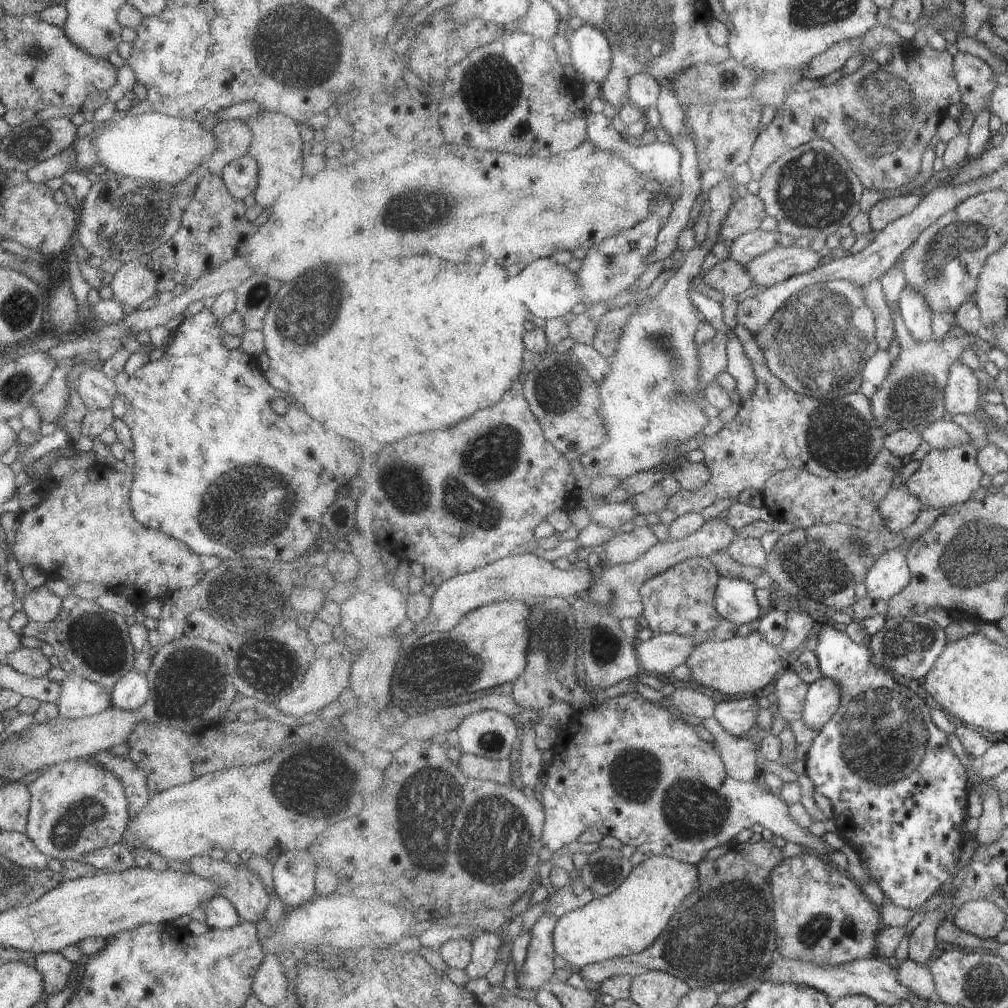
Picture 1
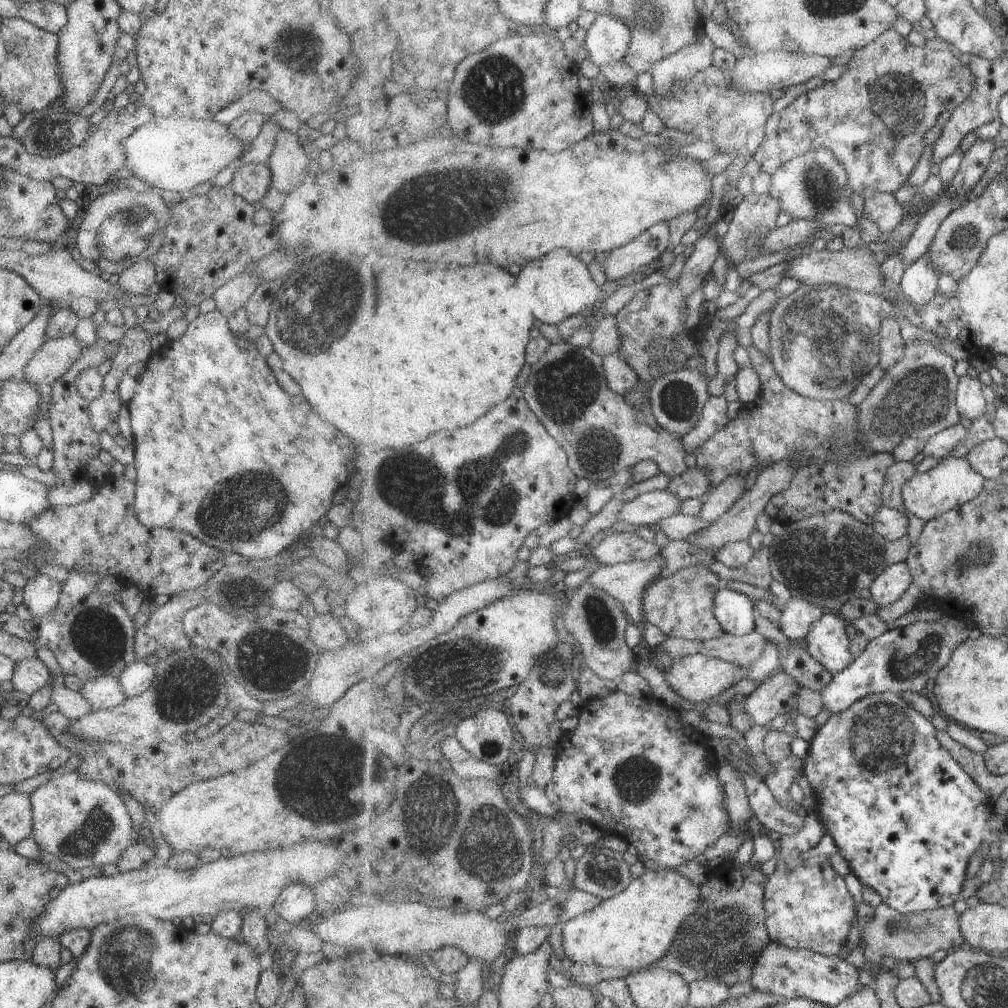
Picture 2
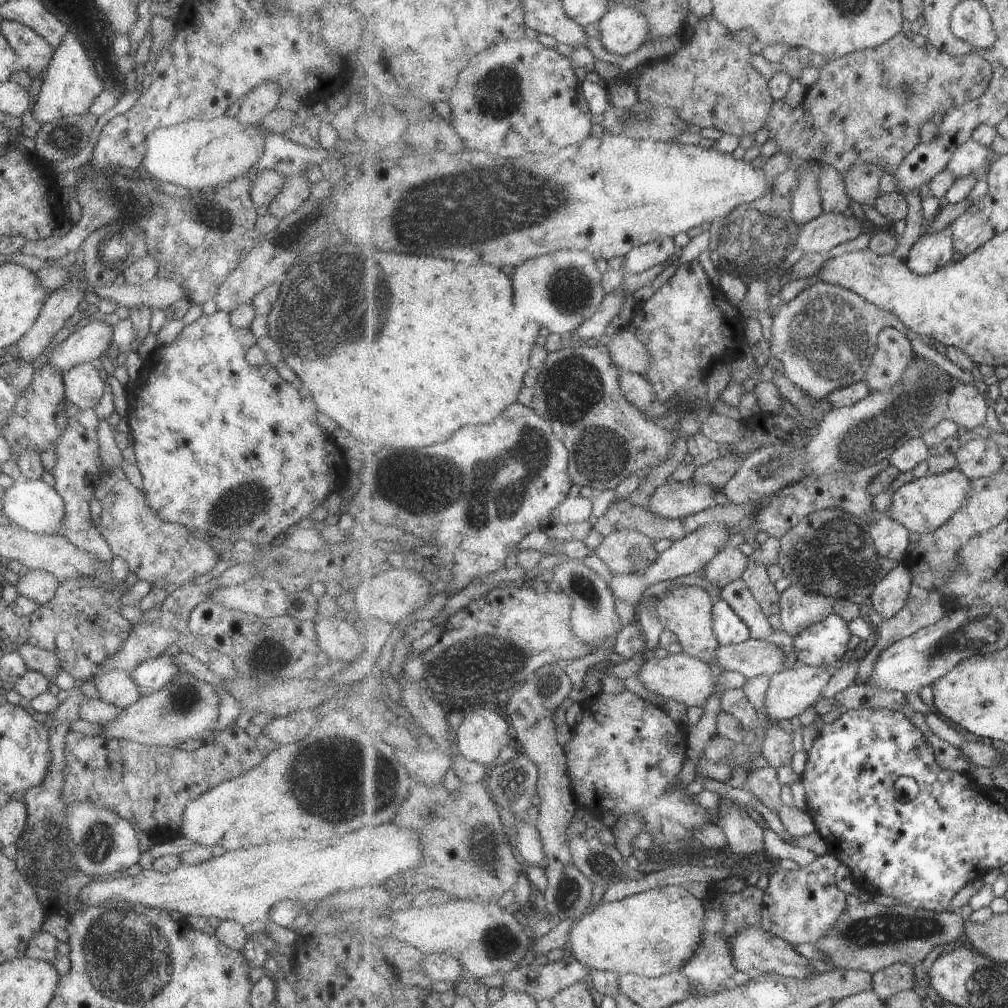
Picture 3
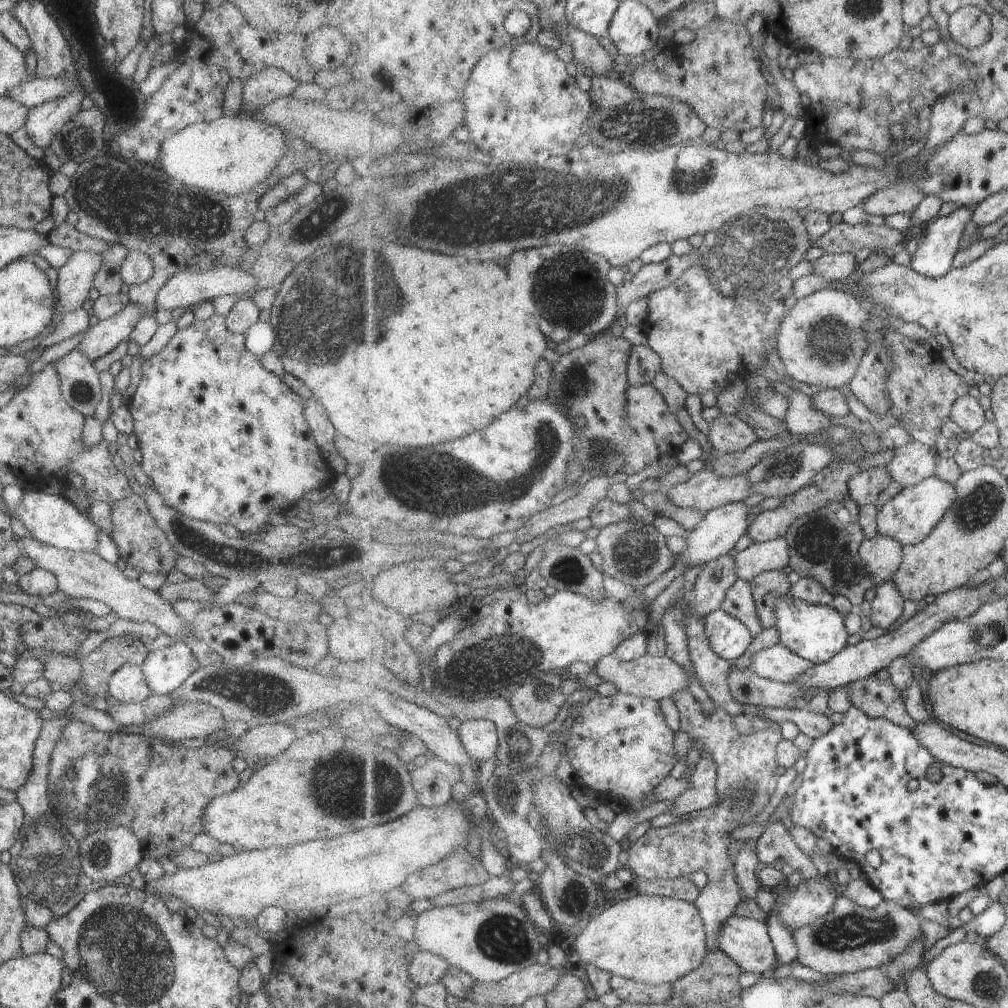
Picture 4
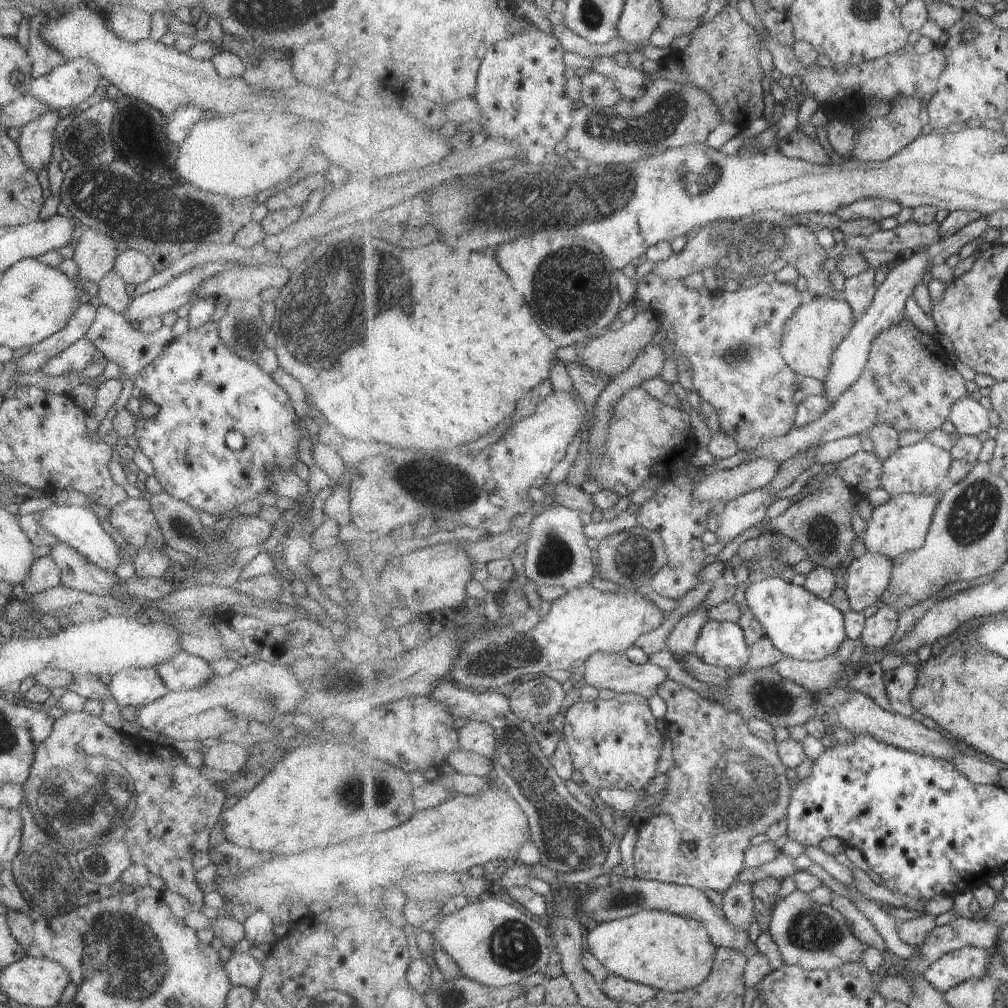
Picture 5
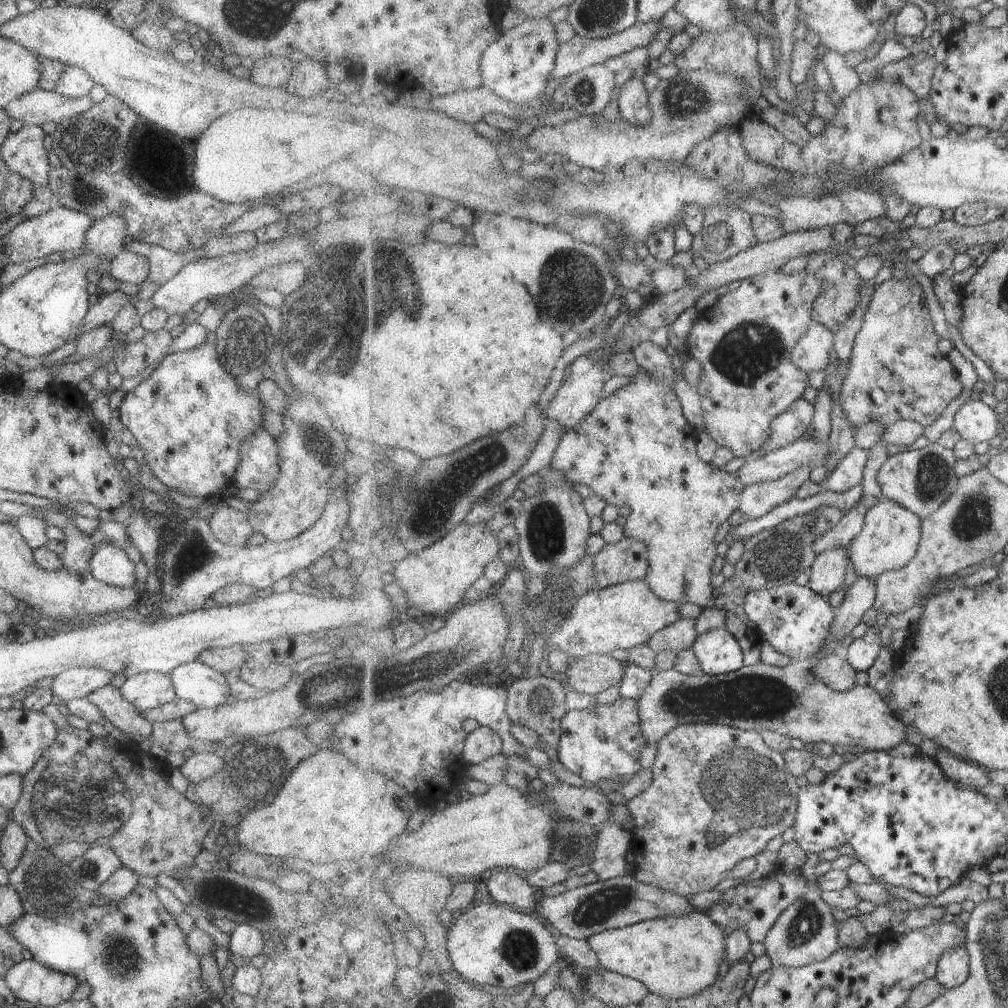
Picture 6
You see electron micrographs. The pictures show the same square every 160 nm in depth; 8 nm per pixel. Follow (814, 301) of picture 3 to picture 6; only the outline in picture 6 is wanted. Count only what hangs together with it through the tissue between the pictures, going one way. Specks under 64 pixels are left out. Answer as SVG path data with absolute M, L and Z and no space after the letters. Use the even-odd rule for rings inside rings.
M815 320L808 333L796 344L792 360L806 373L826 372L831 362L834 340L835 333Z

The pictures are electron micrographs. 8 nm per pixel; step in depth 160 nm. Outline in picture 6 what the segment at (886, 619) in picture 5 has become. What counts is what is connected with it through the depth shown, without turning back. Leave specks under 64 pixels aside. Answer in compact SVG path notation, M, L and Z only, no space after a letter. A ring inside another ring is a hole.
M870 626L863 638L854 639L847 650L843 652L856 671L868 672L875 664L882 647L881 634L879 633L881 629L881 626Z

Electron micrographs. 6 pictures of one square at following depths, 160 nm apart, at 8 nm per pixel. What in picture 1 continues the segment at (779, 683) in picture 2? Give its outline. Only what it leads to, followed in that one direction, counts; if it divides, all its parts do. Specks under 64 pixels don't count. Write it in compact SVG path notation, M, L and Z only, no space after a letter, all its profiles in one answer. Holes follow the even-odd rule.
M753 695L741 700L717 699L714 718L732 736L743 738L756 729L757 716L764 706L764 701Z

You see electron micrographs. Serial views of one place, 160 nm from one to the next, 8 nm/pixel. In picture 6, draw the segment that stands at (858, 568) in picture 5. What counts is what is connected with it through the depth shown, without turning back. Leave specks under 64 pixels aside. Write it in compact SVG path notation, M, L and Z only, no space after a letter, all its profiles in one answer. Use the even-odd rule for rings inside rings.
M859 577L845 590L845 602L836 610L832 641L814 657L807 660L793 661L789 666L776 667L762 660L754 665L745 665L737 672L731 674L711 675L686 675L676 668L661 671L655 674L645 694L638 699L639 716L642 720L642 735L646 736L646 744L658 744L671 731L681 725L719 723L729 725L744 731L773 731L789 738L798 738L804 743L816 745L827 743L831 746L839 744L841 747L857 746L858 744L871 751L889 751L901 742L905 742L907 725L896 716L892 708L886 703L882 694L867 684L865 687L857 686L844 693L830 689L819 677L814 675L814 668L827 657L840 653L841 642L851 636L853 629L861 623L863 616L869 608L874 608L876 601L876 580Z

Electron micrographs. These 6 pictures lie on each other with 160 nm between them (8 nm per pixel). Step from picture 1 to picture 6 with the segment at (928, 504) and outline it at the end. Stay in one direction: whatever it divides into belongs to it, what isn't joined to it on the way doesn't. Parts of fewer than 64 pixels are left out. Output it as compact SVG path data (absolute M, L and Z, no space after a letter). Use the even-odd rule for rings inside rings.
M883 500L868 510L863 532L853 539L850 560L856 576L872 581L887 571L895 571L907 566L918 554L922 542L922 520L914 512L895 501Z

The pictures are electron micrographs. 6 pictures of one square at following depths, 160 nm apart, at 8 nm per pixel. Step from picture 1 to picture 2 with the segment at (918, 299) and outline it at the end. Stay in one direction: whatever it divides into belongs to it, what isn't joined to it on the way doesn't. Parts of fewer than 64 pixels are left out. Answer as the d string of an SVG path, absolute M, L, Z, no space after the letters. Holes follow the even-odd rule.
M928 253L907 268L901 289L909 303L918 311L922 311L936 298L937 284L941 277L941 272L933 266Z

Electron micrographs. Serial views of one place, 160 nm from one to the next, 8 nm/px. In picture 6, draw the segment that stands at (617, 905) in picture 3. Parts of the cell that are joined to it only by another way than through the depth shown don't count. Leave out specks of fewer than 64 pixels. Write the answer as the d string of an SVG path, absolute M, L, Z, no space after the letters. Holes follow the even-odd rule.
M705 912L649 919L587 938L601 966L647 985L653 997L682 1001L711 988L726 965L722 928Z

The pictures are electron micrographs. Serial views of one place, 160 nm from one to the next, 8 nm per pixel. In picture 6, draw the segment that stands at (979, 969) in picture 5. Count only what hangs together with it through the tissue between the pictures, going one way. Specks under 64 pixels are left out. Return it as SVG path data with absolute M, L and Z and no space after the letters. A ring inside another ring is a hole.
M965 947L952 948L938 962L938 981L952 989L961 986L970 975L970 956Z

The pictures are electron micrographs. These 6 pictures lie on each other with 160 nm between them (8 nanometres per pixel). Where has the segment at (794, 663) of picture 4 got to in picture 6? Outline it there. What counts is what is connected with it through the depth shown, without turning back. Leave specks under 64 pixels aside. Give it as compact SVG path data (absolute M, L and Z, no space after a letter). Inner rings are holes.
M843 652L823 659L815 668L814 675L819 677L830 689L844 693L857 687L857 671Z

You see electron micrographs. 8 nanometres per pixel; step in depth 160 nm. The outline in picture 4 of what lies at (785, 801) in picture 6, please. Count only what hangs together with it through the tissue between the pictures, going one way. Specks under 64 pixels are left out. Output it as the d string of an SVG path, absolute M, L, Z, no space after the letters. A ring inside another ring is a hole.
M690 690L679 692L671 698L680 713L680 729L687 733L692 741L693 748L699 750L700 755L711 754L711 758L717 764L717 796L719 796L719 806L711 806L701 811L694 811L689 820L681 820L675 824L663 828L649 829L640 839L626 848L629 857L627 868L634 876L652 880L679 880L679 876L689 879L695 876L695 872L702 870L708 877L707 886L700 892L698 899L694 902L700 911L702 920L706 924L707 950L721 950L719 946L719 932L727 918L736 915L737 908L743 899L743 890L739 888L736 872L733 872L733 858L729 856L729 844L734 840L729 836L737 828L743 825L750 825L757 814L763 814L763 808L773 800L773 794L777 790L777 780L779 774L778 766L778 745L783 739L782 723L775 720L767 720L765 716L762 720L767 722L765 730L757 731L751 735L743 736L735 728L735 717L725 712L721 706L715 704L715 710L711 716L703 712L702 705L693 697Z

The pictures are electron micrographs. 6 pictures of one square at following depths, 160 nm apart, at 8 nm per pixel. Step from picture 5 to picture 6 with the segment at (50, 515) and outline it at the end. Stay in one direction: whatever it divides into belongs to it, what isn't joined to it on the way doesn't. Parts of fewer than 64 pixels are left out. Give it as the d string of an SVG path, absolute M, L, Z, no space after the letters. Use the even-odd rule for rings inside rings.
M101 544L94 547L87 570L99 582L112 587L127 588L135 582L133 567L123 547Z

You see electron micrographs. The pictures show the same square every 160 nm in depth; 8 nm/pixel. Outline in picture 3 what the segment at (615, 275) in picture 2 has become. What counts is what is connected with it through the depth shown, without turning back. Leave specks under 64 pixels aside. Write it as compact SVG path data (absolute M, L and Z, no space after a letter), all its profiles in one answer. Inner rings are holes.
M661 236L650 244L643 244L635 248L630 255L625 256L622 271L624 274L651 273L651 268L661 267L667 263L675 254L677 246L674 238Z

